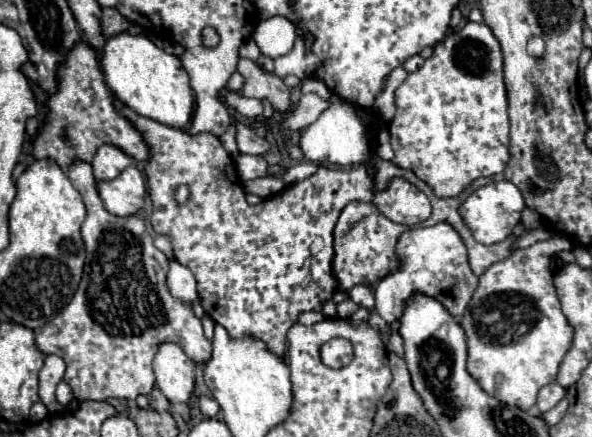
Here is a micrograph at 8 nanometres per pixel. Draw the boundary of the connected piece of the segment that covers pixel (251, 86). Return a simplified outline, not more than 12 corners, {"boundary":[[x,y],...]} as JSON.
{"boundary":[[239,58],[243,96],[267,98],[275,112],[291,108],[289,88],[279,76]]}

